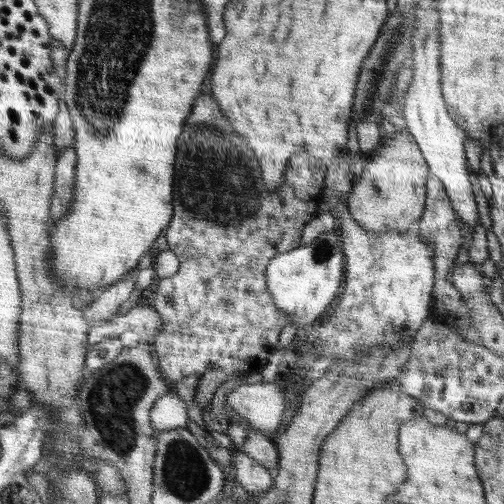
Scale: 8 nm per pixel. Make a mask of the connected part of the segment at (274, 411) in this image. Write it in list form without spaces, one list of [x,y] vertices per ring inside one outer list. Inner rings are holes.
[[[273,382],[243,384],[235,387],[225,400],[248,428],[260,431],[271,439],[285,428],[282,420],[286,408],[284,390]]]

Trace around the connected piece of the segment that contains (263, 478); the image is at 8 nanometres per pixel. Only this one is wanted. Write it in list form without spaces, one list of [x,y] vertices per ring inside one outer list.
[[[233,449],[231,455],[235,480],[237,480],[250,494],[264,492],[274,484],[274,472],[264,468],[256,459],[246,453]]]

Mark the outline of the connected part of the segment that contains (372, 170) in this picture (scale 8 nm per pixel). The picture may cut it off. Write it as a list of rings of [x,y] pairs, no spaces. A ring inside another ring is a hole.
[[[408,129],[402,132],[398,131],[391,138],[384,139],[380,146],[374,148],[371,153],[368,153],[366,159],[368,160],[366,170],[360,178],[354,181],[350,195],[348,196],[347,205],[351,214],[350,216],[354,218],[354,222],[360,228],[364,228],[368,232],[404,233],[412,230],[423,215],[426,182],[430,177],[428,166],[422,157],[415,138],[410,134]]]

